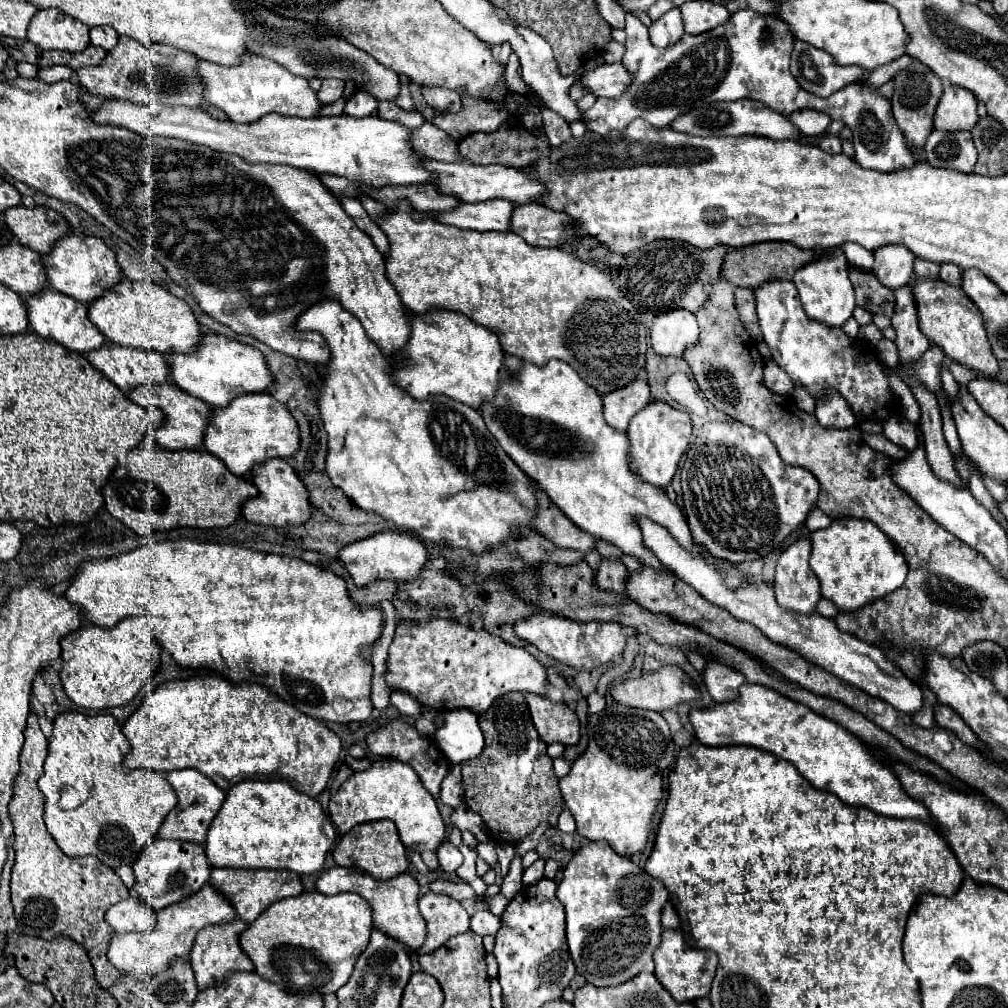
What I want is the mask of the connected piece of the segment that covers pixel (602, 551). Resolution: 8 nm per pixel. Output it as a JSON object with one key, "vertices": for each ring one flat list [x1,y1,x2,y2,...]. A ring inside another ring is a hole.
{"vertices":[[597,539,596,545,596,550,604,558,611,559,611,557,615,557,615,559,621,559,623,557,621,550,612,543,603,541,603,539]]}

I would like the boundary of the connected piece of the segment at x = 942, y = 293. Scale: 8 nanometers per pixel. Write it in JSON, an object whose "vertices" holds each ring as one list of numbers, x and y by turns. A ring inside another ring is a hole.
{"vertices":[[915,279,913,293,915,293,917,311,919,311,919,327,927,335,927,339,931,343,937,343,947,357,961,363,963,367,979,371,987,377,997,377,999,361,993,355,985,325,983,325,983,315,975,307,975,303,959,287,951,287,941,279,931,279,931,281]]}

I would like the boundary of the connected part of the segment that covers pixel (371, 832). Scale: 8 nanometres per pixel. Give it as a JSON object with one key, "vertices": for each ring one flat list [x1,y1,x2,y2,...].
{"vertices":[[369,821,365,825,353,827,349,833,341,835,341,839,339,839,339,843,337,843,335,851,333,851,333,859,341,867,365,871,375,879,397,877,397,875,405,873,407,867,409,867,405,847,403,847,403,843,399,839,397,827,391,821]]}

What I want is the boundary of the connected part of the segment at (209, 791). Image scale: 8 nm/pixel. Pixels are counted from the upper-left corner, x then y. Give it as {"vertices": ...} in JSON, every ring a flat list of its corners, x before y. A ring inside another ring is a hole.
{"vertices":[[183,769,183,771,171,771,167,775,167,781,171,783,171,787,177,793,177,807,165,817,161,829,159,829,159,837,161,839,179,839,179,841,193,841,193,843,205,843,205,835,207,829,213,821,213,817,217,815,217,811,221,809,223,801,225,801,225,793,205,775,201,775,195,769]]}

